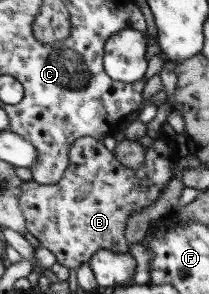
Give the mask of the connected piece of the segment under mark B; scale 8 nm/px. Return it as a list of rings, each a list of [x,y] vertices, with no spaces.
[[[159,132],[154,139],[145,139],[141,142],[145,147],[145,161],[142,167],[138,170],[123,167],[115,160],[115,157],[103,147],[102,141],[85,136],[84,138],[75,140],[74,144],[70,147],[68,167],[66,167],[62,178],[56,184],[41,185],[35,183],[33,180],[26,182],[22,181],[22,185],[20,185],[21,193],[18,197],[18,208],[20,209],[20,212],[22,212],[22,216],[24,216],[24,227],[28,233],[31,233],[38,240],[40,246],[50,250],[50,252],[56,256],[56,263],[62,264],[62,266],[66,267],[68,270],[77,270],[77,267],[82,263],[88,262],[89,257],[99,249],[106,248],[110,251],[122,254],[127,252],[126,240],[124,240],[123,234],[126,227],[126,220],[128,220],[129,216],[134,211],[141,211],[142,207],[147,207],[158,198],[158,195],[161,195],[164,186],[166,186],[172,178],[170,163],[173,163],[173,160],[177,156],[174,140],[168,136],[160,136]]]

